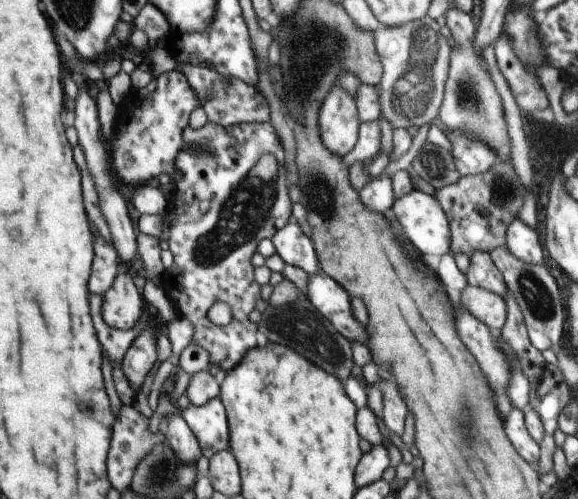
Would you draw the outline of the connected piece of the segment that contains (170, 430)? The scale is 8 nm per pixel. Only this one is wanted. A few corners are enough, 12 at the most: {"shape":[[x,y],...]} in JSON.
{"shape":[[179,413],[163,420],[167,445],[181,463],[202,455],[197,436]]}

